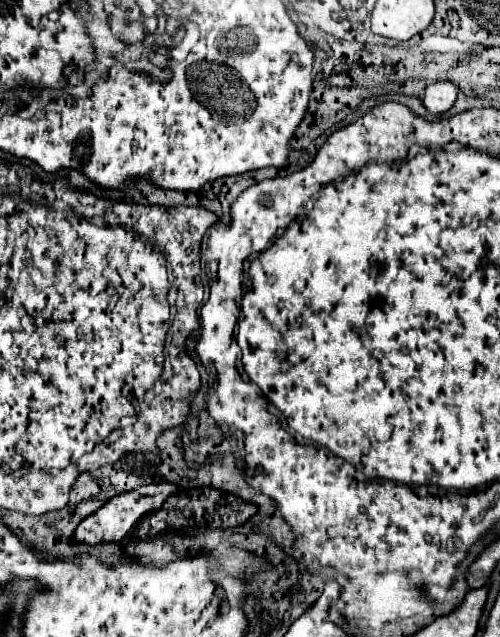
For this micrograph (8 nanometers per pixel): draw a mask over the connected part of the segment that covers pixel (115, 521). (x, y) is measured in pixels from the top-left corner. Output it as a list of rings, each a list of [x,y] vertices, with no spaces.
[[[151,484],[151,486],[141,486],[137,490],[123,492],[123,494],[115,496],[107,504],[103,504],[103,508],[99,508],[99,512],[87,516],[87,520],[83,520],[79,524],[79,528],[75,530],[75,540],[79,544],[85,542],[87,546],[117,544],[117,542],[121,542],[129,534],[129,530],[137,524],[139,518],[143,518],[147,512],[155,512],[157,508],[161,508],[165,498],[171,496],[175,490],[177,490],[175,484]]]

